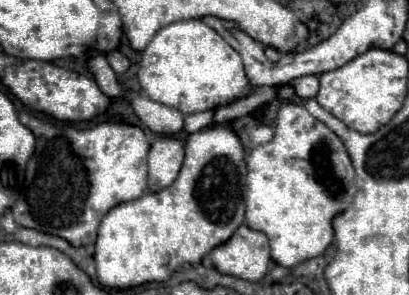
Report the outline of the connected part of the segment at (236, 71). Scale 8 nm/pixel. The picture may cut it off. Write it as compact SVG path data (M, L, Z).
M182 20L160 28L142 52L138 82L148 98L172 106L184 116L228 106L254 90L244 74L240 54L202 20Z

